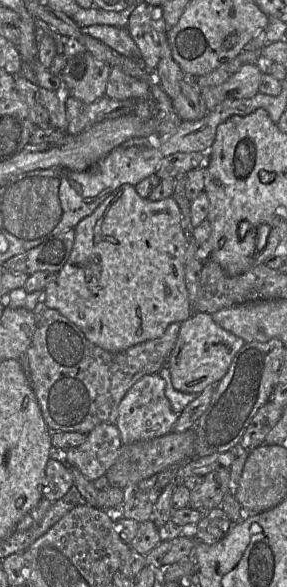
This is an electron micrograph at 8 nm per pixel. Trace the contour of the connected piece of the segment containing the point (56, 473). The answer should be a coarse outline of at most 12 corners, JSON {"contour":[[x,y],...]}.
{"contour":[[59,455],[47,462],[42,496],[62,499],[74,486]]}

